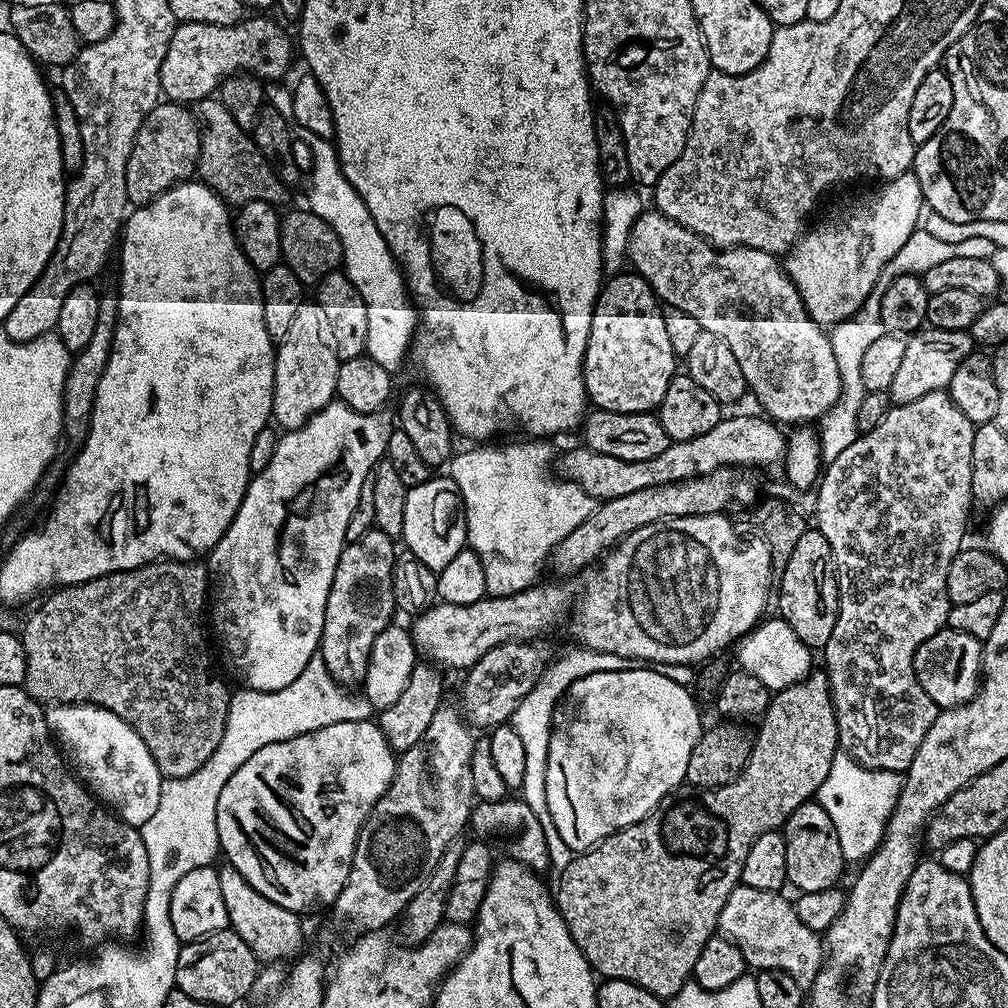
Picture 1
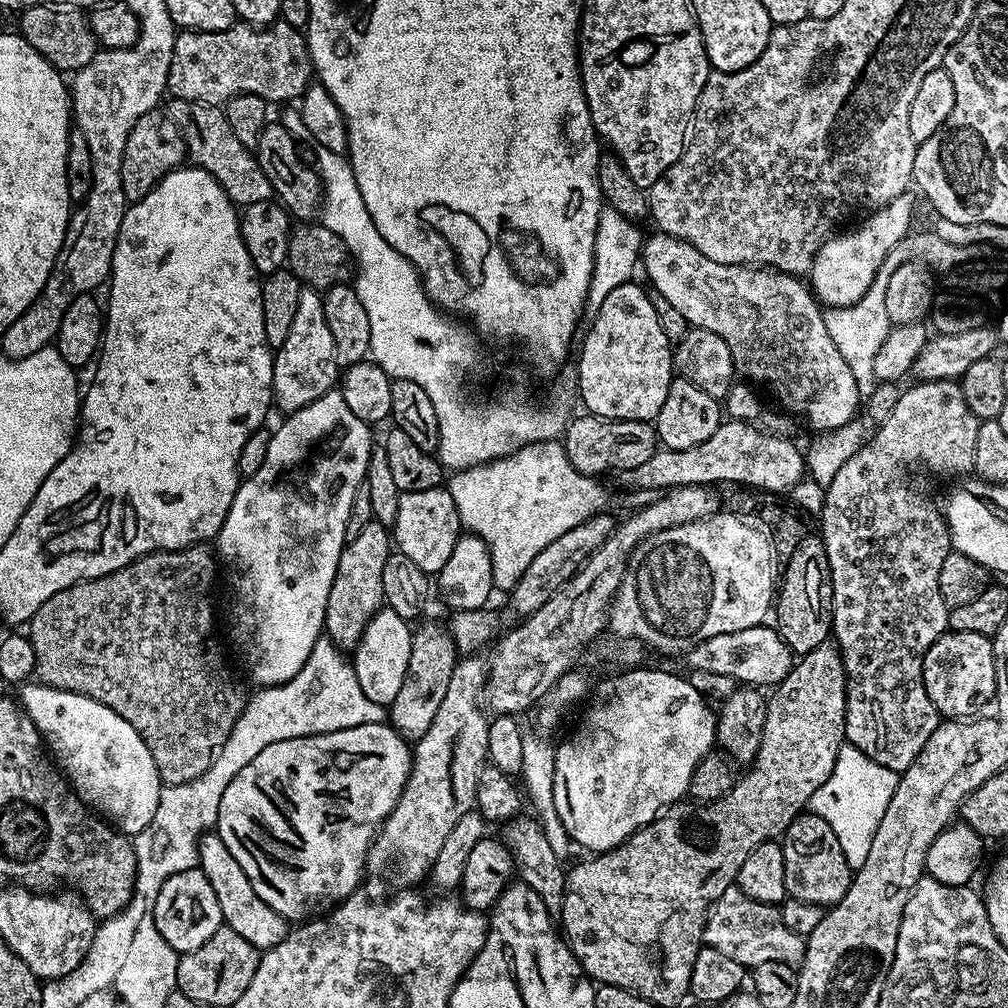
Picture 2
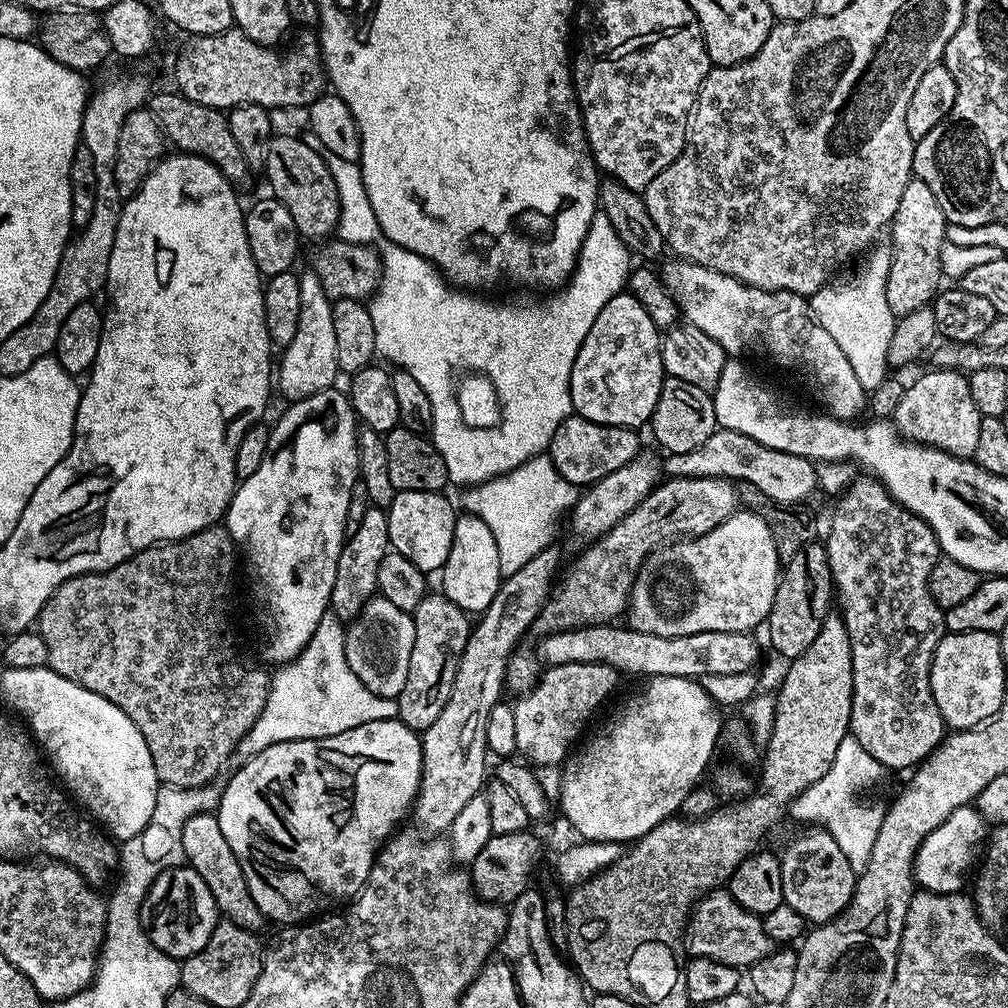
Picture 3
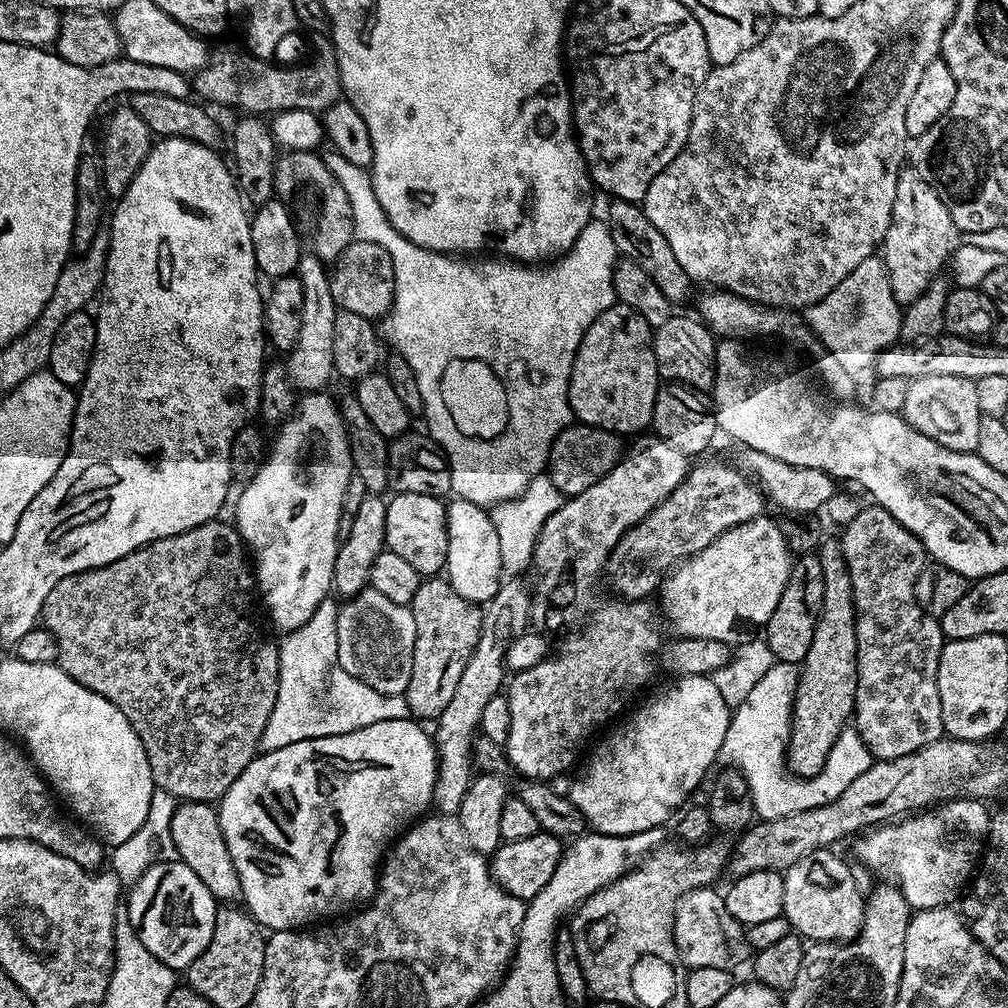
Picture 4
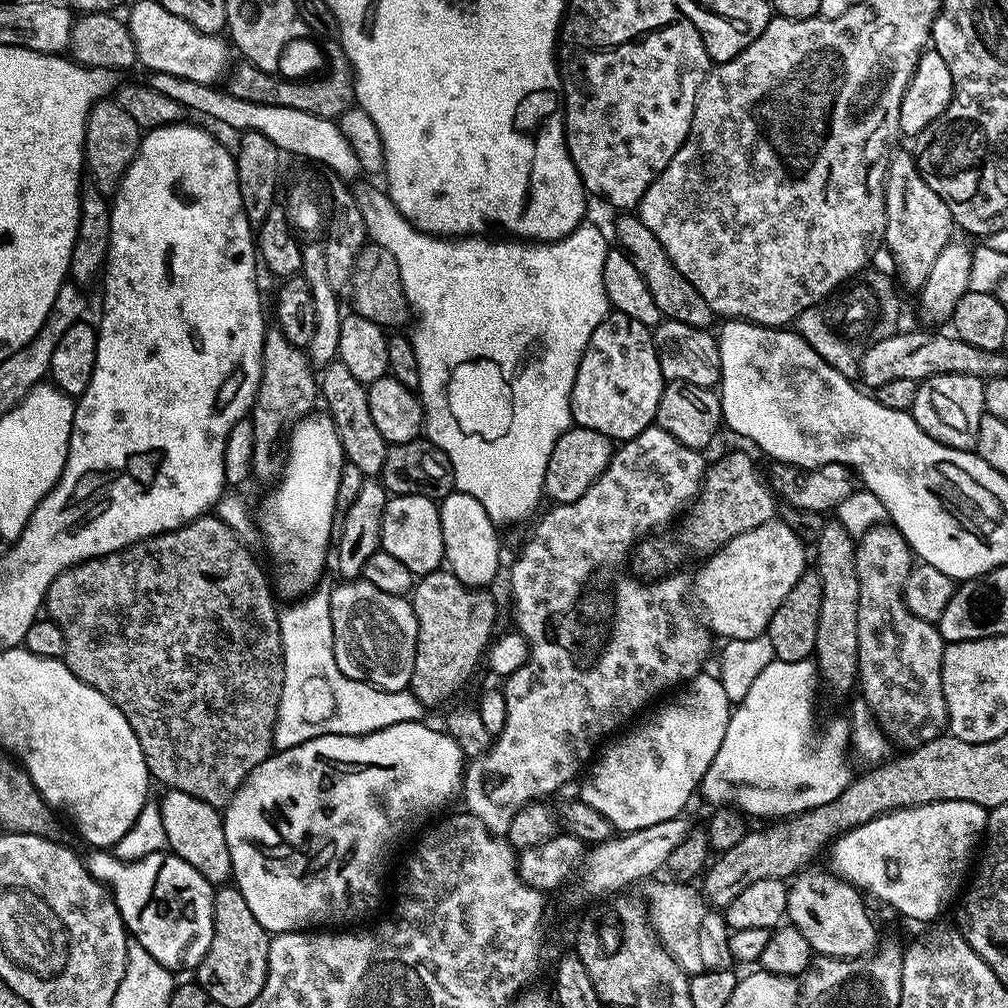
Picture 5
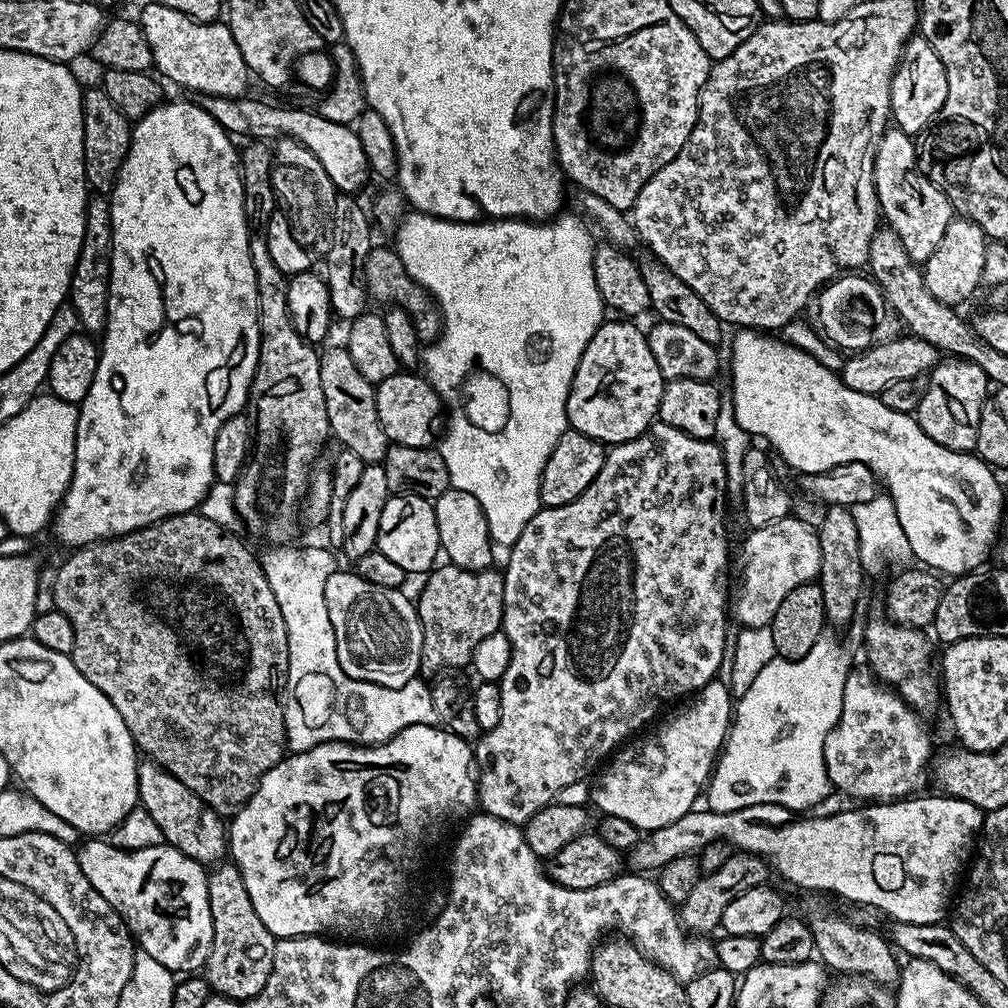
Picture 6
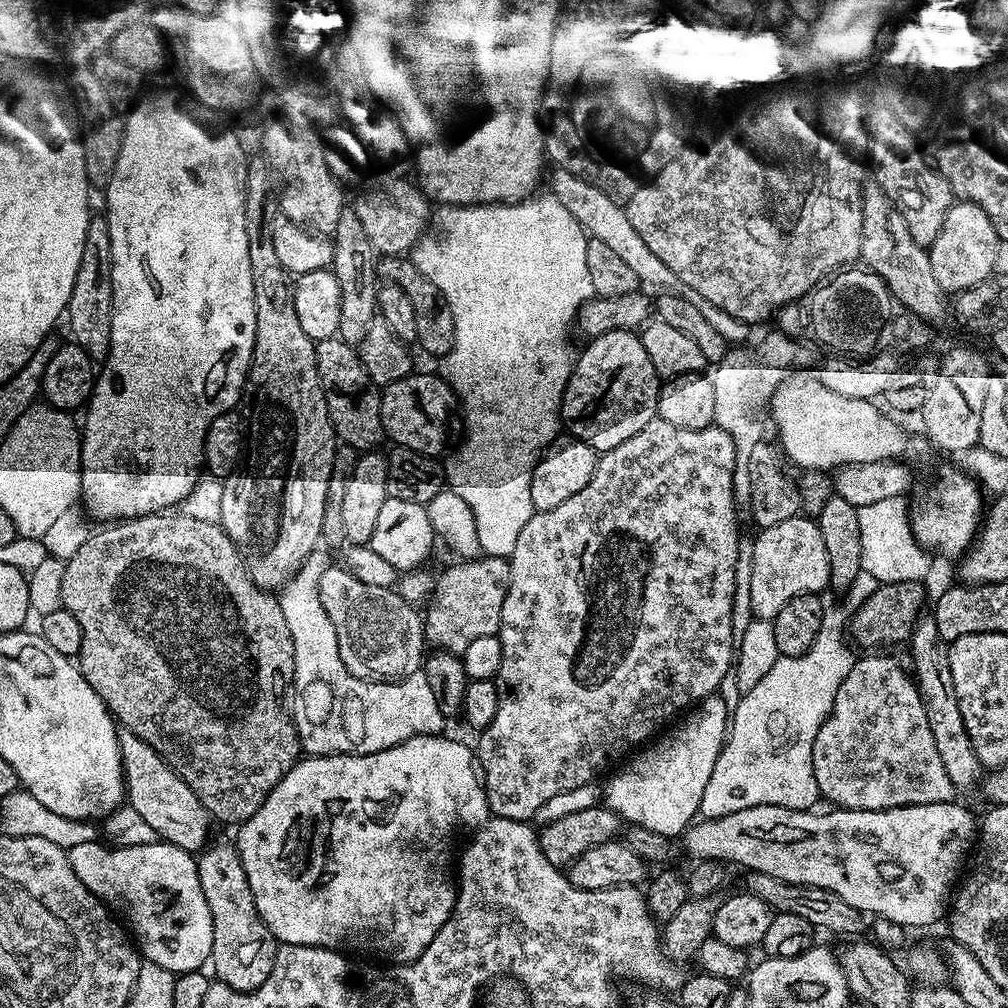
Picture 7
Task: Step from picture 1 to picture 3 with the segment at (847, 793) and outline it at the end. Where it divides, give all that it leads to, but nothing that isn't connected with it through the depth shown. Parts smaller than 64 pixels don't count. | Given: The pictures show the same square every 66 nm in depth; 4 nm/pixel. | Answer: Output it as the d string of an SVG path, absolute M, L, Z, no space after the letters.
M849 735L842 738L842 742L838 746L838 754L834 754L834 762L830 766L830 770L826 770L826 774L822 774L822 778L818 778L818 782L814 782L814 786L810 786L790 805L790 816L793 816L794 819L805 820L805 825L808 826L823 826L828 829L834 842L838 842L838 846L842 846L842 854L846 854L846 862L850 862L850 866L858 874L863 872L866 862L870 862L870 850L874 850L874 838L878 838L878 830L882 826L885 809L879 808L876 804L859 804L856 801L856 795L866 791L867 788L874 787L879 782L880 775L885 775L885 772L884 765L879 764L874 758L870 758L870 754L866 754L866 750L862 750L862 742L858 742Z

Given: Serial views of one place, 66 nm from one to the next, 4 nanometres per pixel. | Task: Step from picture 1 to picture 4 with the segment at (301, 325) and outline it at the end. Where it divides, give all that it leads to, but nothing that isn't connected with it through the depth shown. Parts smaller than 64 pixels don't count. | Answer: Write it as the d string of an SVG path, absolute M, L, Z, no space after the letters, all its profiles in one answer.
M303 249L300 253L299 266L296 275L302 282L303 306L302 329L298 342L289 353L286 362L288 374L293 385L302 392L321 391L333 377L333 332L336 313L338 311L333 295L330 292L329 273L325 263L320 260L316 252Z

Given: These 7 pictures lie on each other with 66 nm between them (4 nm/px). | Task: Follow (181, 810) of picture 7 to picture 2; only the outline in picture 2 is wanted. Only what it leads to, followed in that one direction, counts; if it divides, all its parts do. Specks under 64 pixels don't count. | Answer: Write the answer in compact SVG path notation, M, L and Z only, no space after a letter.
M209 830L200 837L198 846L200 855L198 867L206 874L206 882L210 882L210 887L214 894L218 894L218 910L222 910L224 924L234 934L246 938L257 950L273 948L282 938L286 938L290 931L289 921L284 919L278 910L270 910L258 894L254 894L254 886L250 886L250 878L246 878L246 873L242 871L242 866L234 862L230 850L226 850L226 842L215 831Z

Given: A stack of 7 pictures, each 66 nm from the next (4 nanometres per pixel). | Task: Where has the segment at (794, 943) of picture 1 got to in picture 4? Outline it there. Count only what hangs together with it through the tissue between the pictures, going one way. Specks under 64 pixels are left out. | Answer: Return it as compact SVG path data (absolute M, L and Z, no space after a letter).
M715 887L695 888L685 894L676 904L676 913L672 923L672 937L678 946L680 959L689 969L702 966L718 966L719 968L735 969L735 964L740 964L749 959L750 945L746 935L745 925L740 924L726 910L723 895Z

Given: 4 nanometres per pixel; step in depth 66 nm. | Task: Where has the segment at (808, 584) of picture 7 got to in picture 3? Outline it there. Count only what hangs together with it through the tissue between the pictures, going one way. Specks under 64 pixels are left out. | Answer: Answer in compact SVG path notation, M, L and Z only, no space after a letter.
M737 510L726 522L714 526L705 536L694 536L691 538L681 538L675 542L669 542L659 550L652 553L640 568L640 573L636 575L636 584L632 587L632 595L628 601L626 609L627 623L635 632L645 632L655 636L665 636L674 638L675 636L685 636L686 634L702 634L706 630L718 630L719 632L746 632L751 633L752 628L756 628L765 623L768 619L768 612L774 602L774 594L777 586L780 585L780 573L782 563L779 560L778 550L775 549L774 537L770 526L763 521L755 510Z

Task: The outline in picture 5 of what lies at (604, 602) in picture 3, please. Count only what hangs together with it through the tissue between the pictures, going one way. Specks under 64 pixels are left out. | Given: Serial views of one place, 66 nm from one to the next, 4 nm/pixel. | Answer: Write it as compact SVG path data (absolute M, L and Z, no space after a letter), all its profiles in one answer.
M724 456L713 464L711 461L704 474L704 484L687 513L688 525L685 526L680 541L667 540L664 534L639 541L634 552L634 564L636 560L637 568L635 571L653 572L651 575L659 578L671 573L675 569L672 567L679 560L686 559L688 552L693 552L696 556L711 554L726 542L730 542L730 538L746 530L754 530L773 519L777 515L778 500L773 489L765 481L764 484L760 481L759 474L752 469L751 462L740 456Z

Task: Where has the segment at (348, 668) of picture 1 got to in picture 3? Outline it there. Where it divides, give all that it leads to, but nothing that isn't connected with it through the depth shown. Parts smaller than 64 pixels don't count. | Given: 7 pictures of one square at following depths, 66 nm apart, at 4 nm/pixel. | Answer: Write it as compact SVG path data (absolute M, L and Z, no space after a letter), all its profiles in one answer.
M370 506L366 510L366 514L362 517L362 526L358 526L357 532L344 541L343 548L338 554L338 562L336 563L336 581L334 582L334 590L332 591L332 602L330 611L338 617L338 619L351 622L362 610L362 606L366 606L366 602L371 600L378 592L378 566L382 566L382 558L390 550L388 542L388 513L383 508Z

